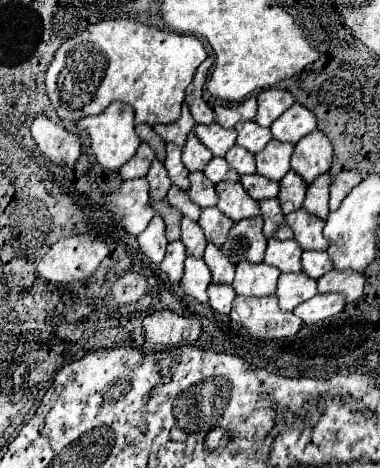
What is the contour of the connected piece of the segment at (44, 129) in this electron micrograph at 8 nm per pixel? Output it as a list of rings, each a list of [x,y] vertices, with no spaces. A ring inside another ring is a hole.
[[[36,115],[32,123],[32,137],[38,145],[38,149],[56,163],[66,163],[68,167],[74,167],[80,157],[82,137],[80,133],[74,133],[66,129],[62,123],[52,123],[46,115]]]

